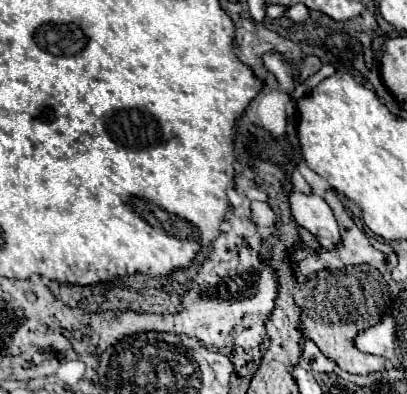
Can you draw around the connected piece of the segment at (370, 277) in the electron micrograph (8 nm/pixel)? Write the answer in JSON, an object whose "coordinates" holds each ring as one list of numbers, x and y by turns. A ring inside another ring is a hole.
{"coordinates":[[348,266,342,270,320,270,314,272,304,284,300,284,296,288,294,300,300,304,302,308,302,328,304,328,304,338,306,340,314,340,318,344,318,348,332,358,342,370,350,372,350,374,372,374,372,372,382,372,388,368,388,360,384,360,382,356,372,356,372,354,364,354,354,346,356,336,364,330,370,328,372,324,378,324,382,320,382,314,386,312,386,306,390,302,390,290,386,280,382,278,382,274,372,268,372,266]]}

